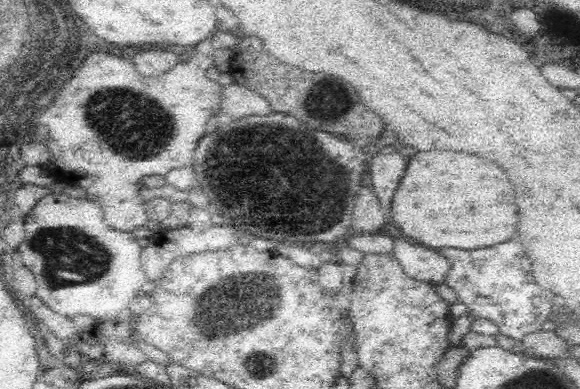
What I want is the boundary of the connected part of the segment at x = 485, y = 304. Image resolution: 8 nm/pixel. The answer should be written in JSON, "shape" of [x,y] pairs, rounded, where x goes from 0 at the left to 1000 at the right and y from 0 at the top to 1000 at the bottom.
{"shape":[[[866,622],[859,632],[831,638],[831,643],[776,643],[767,638],[759,643],[776,676],[776,699],[769,707],[769,730],[784,746],[788,771],[809,792],[809,807],[817,815],[847,823],[859,835],[860,853],[900,874],[914,853],[933,848],[934,833],[947,823],[950,802],[957,794],[952,776],[952,756],[941,751],[914,704],[914,663],[903,653],[903,638],[897,622]]]}

